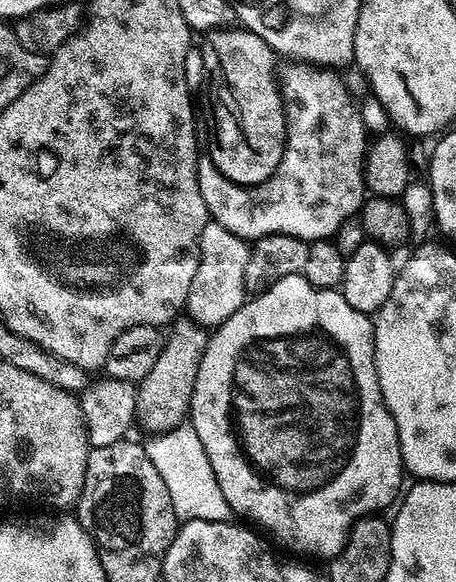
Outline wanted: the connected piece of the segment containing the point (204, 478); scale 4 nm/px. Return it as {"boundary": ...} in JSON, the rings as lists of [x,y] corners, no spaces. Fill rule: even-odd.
{"boundary":[[[193,426],[174,427],[172,431],[150,439],[153,440],[144,444],[145,452],[147,457],[151,457],[155,469],[159,469],[159,477],[163,477],[167,485],[178,520],[228,520],[231,515],[229,506],[219,489],[219,481],[211,469],[209,458],[205,455],[203,441],[199,441]]]}

